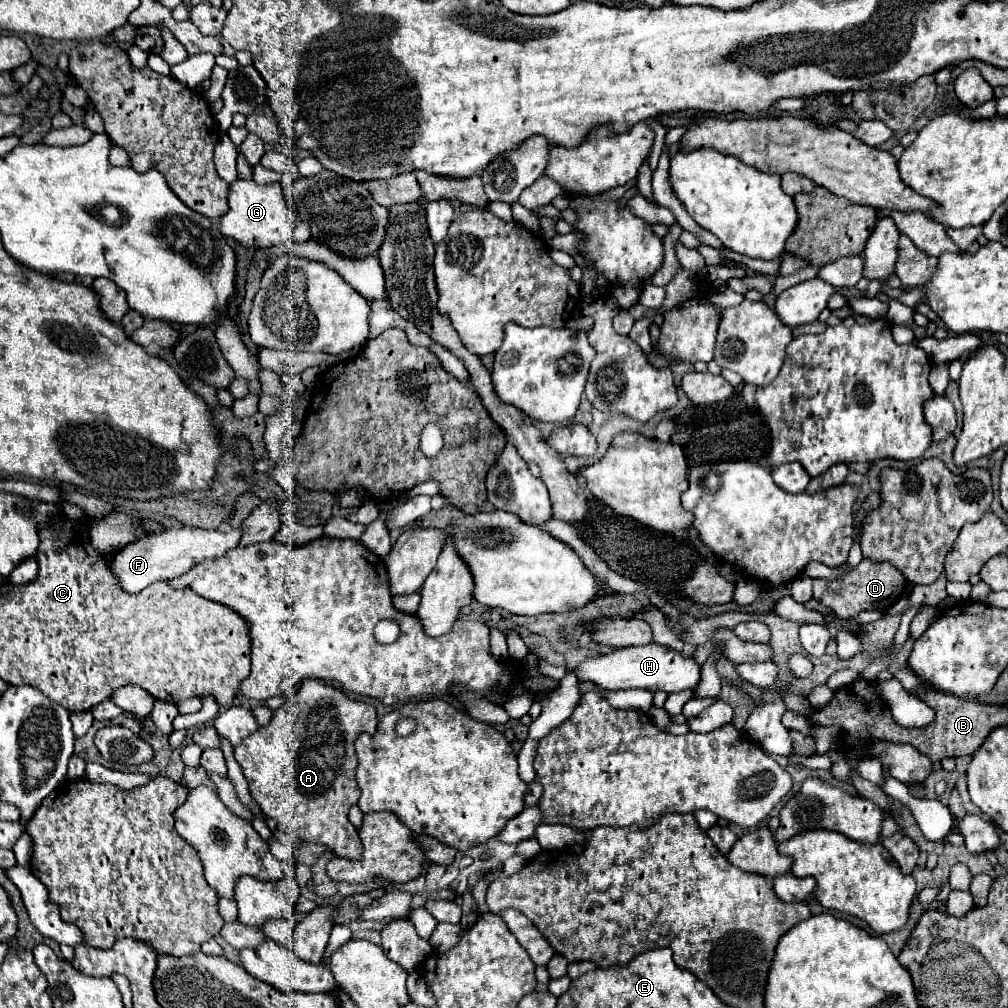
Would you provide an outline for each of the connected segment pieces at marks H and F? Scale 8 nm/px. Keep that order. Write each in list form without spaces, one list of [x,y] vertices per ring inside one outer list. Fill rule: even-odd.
[[[654,642],[646,644],[646,646],[618,648],[616,652],[610,652],[610,654],[598,656],[598,658],[590,658],[576,666],[576,674],[580,680],[590,680],[604,690],[642,688],[642,690],[650,690],[650,692],[664,690],[668,694],[694,688],[702,678],[700,666],[692,656],[684,658],[680,652],[676,652],[668,646],[654,644]]]
[[[174,528],[166,530],[158,536],[140,538],[128,546],[124,546],[118,554],[114,554],[112,566],[120,578],[120,586],[126,592],[140,592],[156,580],[178,578],[192,566],[208,558],[222,558],[222,554],[238,548],[242,542],[242,528],[234,528],[232,532],[218,530],[202,530],[202,528]]]

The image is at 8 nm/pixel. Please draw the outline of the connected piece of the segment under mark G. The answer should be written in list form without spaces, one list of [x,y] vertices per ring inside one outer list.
[[[236,180],[230,184],[228,194],[230,210],[220,218],[220,232],[226,238],[234,238],[244,246],[252,248],[270,248],[292,238],[292,230],[296,226],[296,212],[290,206],[290,200],[284,198],[284,190],[280,182],[258,184],[254,180]]]

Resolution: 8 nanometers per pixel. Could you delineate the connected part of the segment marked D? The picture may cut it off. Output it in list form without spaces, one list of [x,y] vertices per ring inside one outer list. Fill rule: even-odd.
[[[862,558],[854,570],[846,570],[842,578],[816,578],[814,580],[814,598],[828,606],[838,618],[854,618],[864,610],[888,610],[906,590],[906,578],[890,562],[874,562]]]

